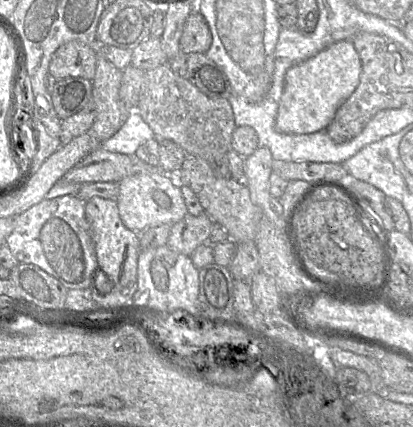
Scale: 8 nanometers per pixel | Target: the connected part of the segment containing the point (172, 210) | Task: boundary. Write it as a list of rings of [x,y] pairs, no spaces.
[[[166,173],[134,175],[122,179],[118,185],[116,202],[119,216],[124,225],[134,232],[141,233],[149,227],[161,224],[173,225],[188,213],[180,185],[173,175]]]

